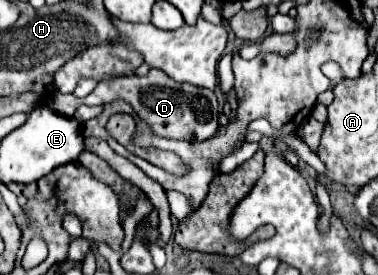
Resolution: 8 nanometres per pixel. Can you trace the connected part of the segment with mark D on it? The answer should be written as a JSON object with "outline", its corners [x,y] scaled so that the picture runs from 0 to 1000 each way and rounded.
{"outline":[[[402,251],[386,280],[339,273],[339,280],[307,280],[302,295],[265,295],[254,324],[222,360],[201,360],[196,345],[164,345],[148,331],[132,353],[127,389],[159,418],[190,425],[212,375],[259,385],[296,375],[307,360],[328,360],[333,375],[344,375],[360,418],[397,455],[407,491],[423,491],[423,498],[540,513],[561,498],[577,469],[577,360],[566,331],[550,331],[503,302],[466,302],[460,287],[444,287],[434,258],[413,258],[413,251]]]}

